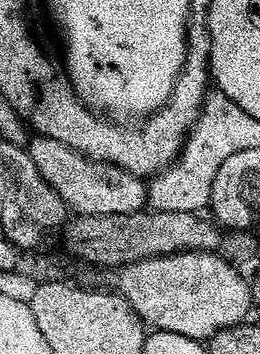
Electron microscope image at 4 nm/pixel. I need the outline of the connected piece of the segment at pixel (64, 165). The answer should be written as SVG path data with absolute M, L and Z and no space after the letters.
M43 137L29 140L28 150L40 177L78 215L136 215L134 207L143 203L142 192L148 189L141 178L114 164L97 163L60 141Z

